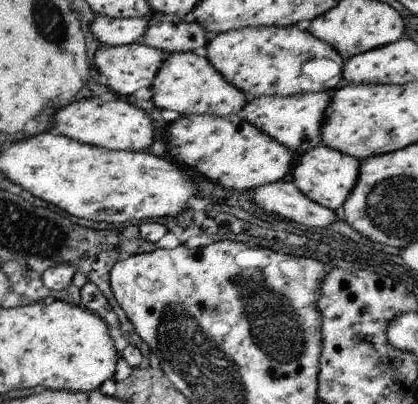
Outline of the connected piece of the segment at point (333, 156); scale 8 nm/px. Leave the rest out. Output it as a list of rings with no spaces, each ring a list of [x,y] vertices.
[[[321,143],[318,147],[311,149],[310,152],[297,155],[296,165],[294,165],[289,179],[292,179],[294,185],[306,197],[321,206],[338,212],[354,192],[354,187],[360,177],[361,167],[360,159],[340,153],[340,151]]]

